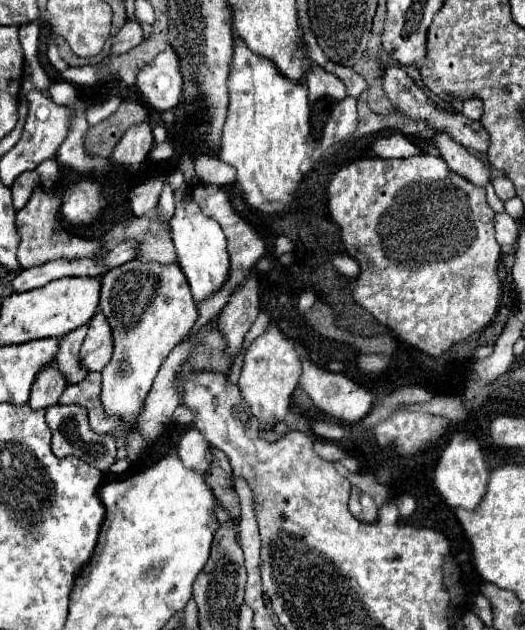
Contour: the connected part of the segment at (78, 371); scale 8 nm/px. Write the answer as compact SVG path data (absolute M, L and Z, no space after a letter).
M81 326L61 338L61 346L59 346L59 354L57 354L59 356L57 368L63 374L63 378L67 380L67 384L83 382L89 374L87 368L83 368L83 364L79 360L79 348L85 340L85 334L87 334L87 326Z

